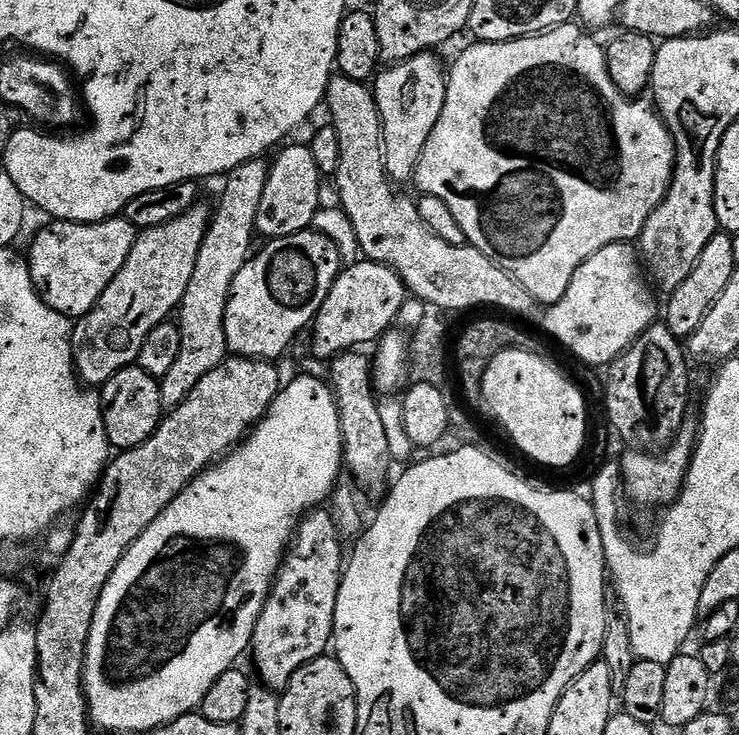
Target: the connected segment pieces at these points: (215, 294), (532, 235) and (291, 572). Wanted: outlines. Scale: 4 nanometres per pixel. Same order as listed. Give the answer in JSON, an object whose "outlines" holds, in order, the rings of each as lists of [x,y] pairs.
{"outlines":[[[[267,159],[251,160],[223,177],[224,193],[220,196],[220,209],[217,207],[213,211],[212,222],[209,224],[208,233],[202,242],[202,250],[198,250],[198,266],[194,266],[190,286],[186,286],[186,294],[178,309],[178,323],[182,334],[182,347],[178,350],[178,362],[174,362],[174,367],[159,381],[165,409],[177,408],[190,394],[190,390],[194,390],[194,386],[198,386],[198,382],[202,382],[202,378],[206,378],[206,374],[210,374],[210,370],[214,370],[214,366],[227,360],[230,355],[226,342],[226,302],[230,298],[234,278],[238,278],[238,270],[242,270],[242,266],[246,266],[249,256],[254,252],[252,236],[257,235],[258,205],[262,203],[262,194],[266,190],[269,167]]],[[[569,22],[559,24],[557,28],[552,28],[549,32],[539,32],[537,36],[523,36],[520,40],[507,40],[506,42],[494,42],[493,44],[472,42],[472,45],[453,62],[452,68],[450,64],[447,69],[448,89],[446,90],[446,102],[442,106],[442,114],[438,118],[438,126],[434,126],[433,132],[430,133],[430,139],[426,141],[426,150],[422,150],[422,158],[418,158],[418,166],[414,177],[414,184],[421,188],[419,191],[423,195],[442,198],[442,202],[446,202],[446,206],[450,206],[450,214],[454,214],[454,218],[458,218],[458,226],[462,226],[462,234],[466,234],[468,244],[478,249],[482,254],[486,254],[486,258],[490,258],[490,262],[498,265],[503,272],[511,274],[516,283],[521,284],[536,300],[537,305],[540,306],[551,306],[562,299],[563,295],[566,294],[567,287],[570,286],[574,272],[592,255],[597,254],[598,250],[602,250],[603,247],[614,243],[627,244],[639,241],[642,230],[646,226],[646,218],[650,218],[653,210],[664,201],[664,195],[668,192],[668,187],[672,181],[672,172],[676,168],[676,144],[672,140],[672,135],[668,133],[668,127],[664,125],[664,121],[660,119],[659,115],[654,111],[653,105],[647,99],[629,99],[623,92],[618,90],[618,86],[614,86],[614,82],[608,73],[608,63],[604,57],[602,44],[599,44],[594,37],[587,36],[587,34],[592,35],[585,31],[579,23]]],[[[324,506],[313,508],[301,520],[284,562],[272,582],[272,592],[258,618],[258,626],[254,626],[250,657],[252,656],[253,662],[256,663],[256,672],[260,675],[259,683],[277,694],[283,693],[290,678],[294,678],[294,674],[298,674],[302,666],[325,655],[333,643],[334,610],[338,606],[338,590],[346,567],[346,548],[344,552],[344,544],[340,541],[340,528],[326,509]]]]}

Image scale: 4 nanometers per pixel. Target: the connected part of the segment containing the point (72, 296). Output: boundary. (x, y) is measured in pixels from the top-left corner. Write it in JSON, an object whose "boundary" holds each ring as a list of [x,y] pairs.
{"boundary":[[[123,218],[103,220],[101,224],[75,224],[69,220],[48,222],[48,225],[32,240],[32,249],[26,252],[30,278],[36,293],[58,314],[79,318],[88,313],[102,298],[106,286],[122,270],[138,229]]]}

